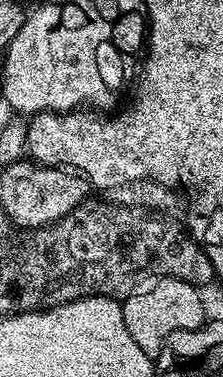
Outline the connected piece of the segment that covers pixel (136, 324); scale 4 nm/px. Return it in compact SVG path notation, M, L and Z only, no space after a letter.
M156 277L149 291L130 294L122 298L121 304L129 335L133 335L137 347L141 347L141 351L145 351L145 355L152 359L158 358L169 335L186 329L201 329L205 324L198 288L176 277Z

